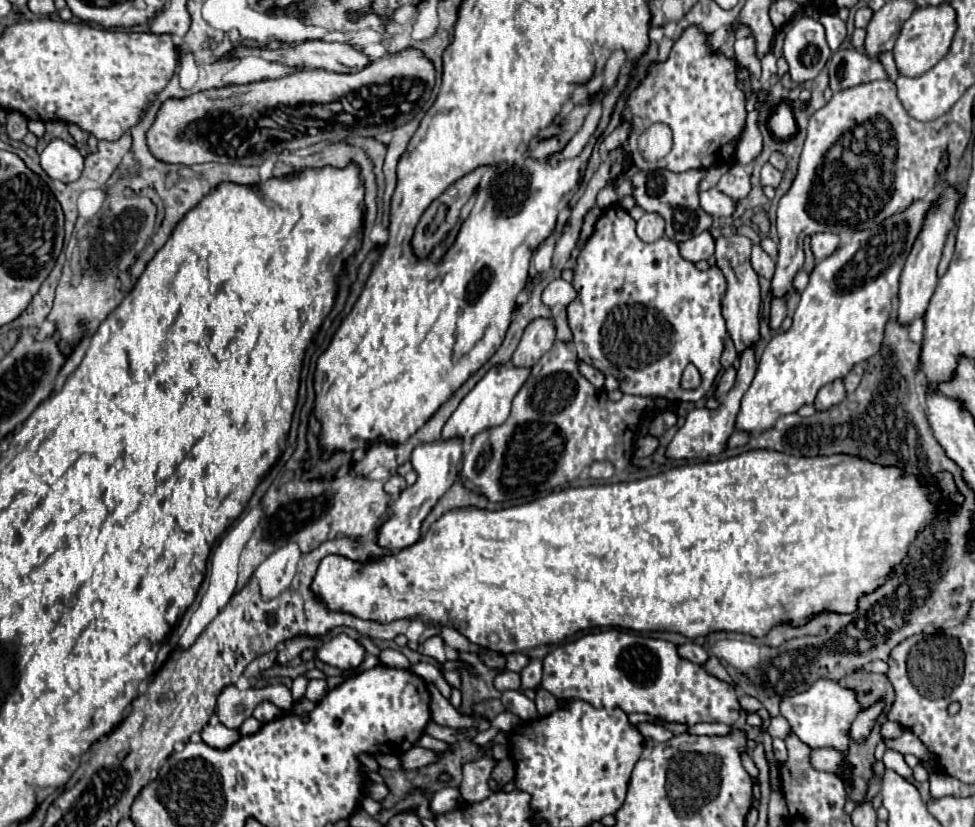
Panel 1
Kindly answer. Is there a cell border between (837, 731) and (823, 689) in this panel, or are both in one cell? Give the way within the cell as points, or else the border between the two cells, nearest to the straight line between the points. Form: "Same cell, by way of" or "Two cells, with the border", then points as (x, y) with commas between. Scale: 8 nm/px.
Same cell, by way of (830, 713)

